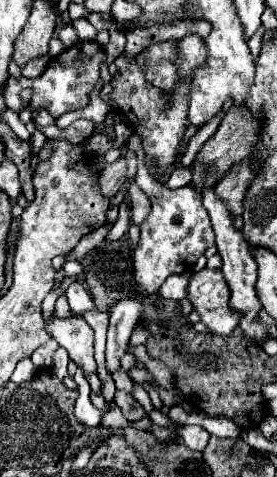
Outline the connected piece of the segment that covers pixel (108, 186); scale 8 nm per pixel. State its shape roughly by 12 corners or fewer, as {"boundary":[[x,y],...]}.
{"boundary":[[115,160],[97,176],[101,196],[113,198],[127,180],[125,160]]}

